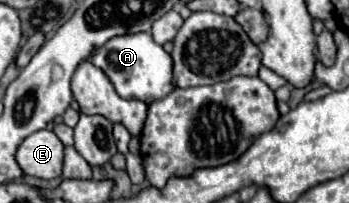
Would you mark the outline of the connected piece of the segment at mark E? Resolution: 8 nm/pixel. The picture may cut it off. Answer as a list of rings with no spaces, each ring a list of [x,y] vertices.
[[[37,130],[25,138],[17,150],[23,172],[41,180],[61,178],[65,146],[51,130]]]

